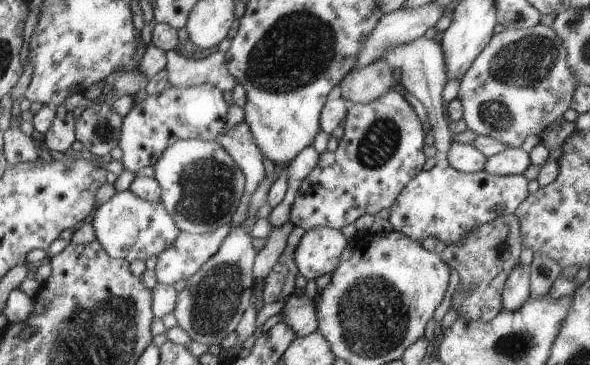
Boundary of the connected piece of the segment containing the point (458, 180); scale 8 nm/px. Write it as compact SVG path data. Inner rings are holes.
M439 156L434 168L420 171L400 191L389 207L389 221L394 230L414 241L422 242L432 237L446 245L458 245L472 229L478 229L500 214L514 214L530 193L528 182L524 175L492 175L485 170L462 173L454 169L444 156Z

